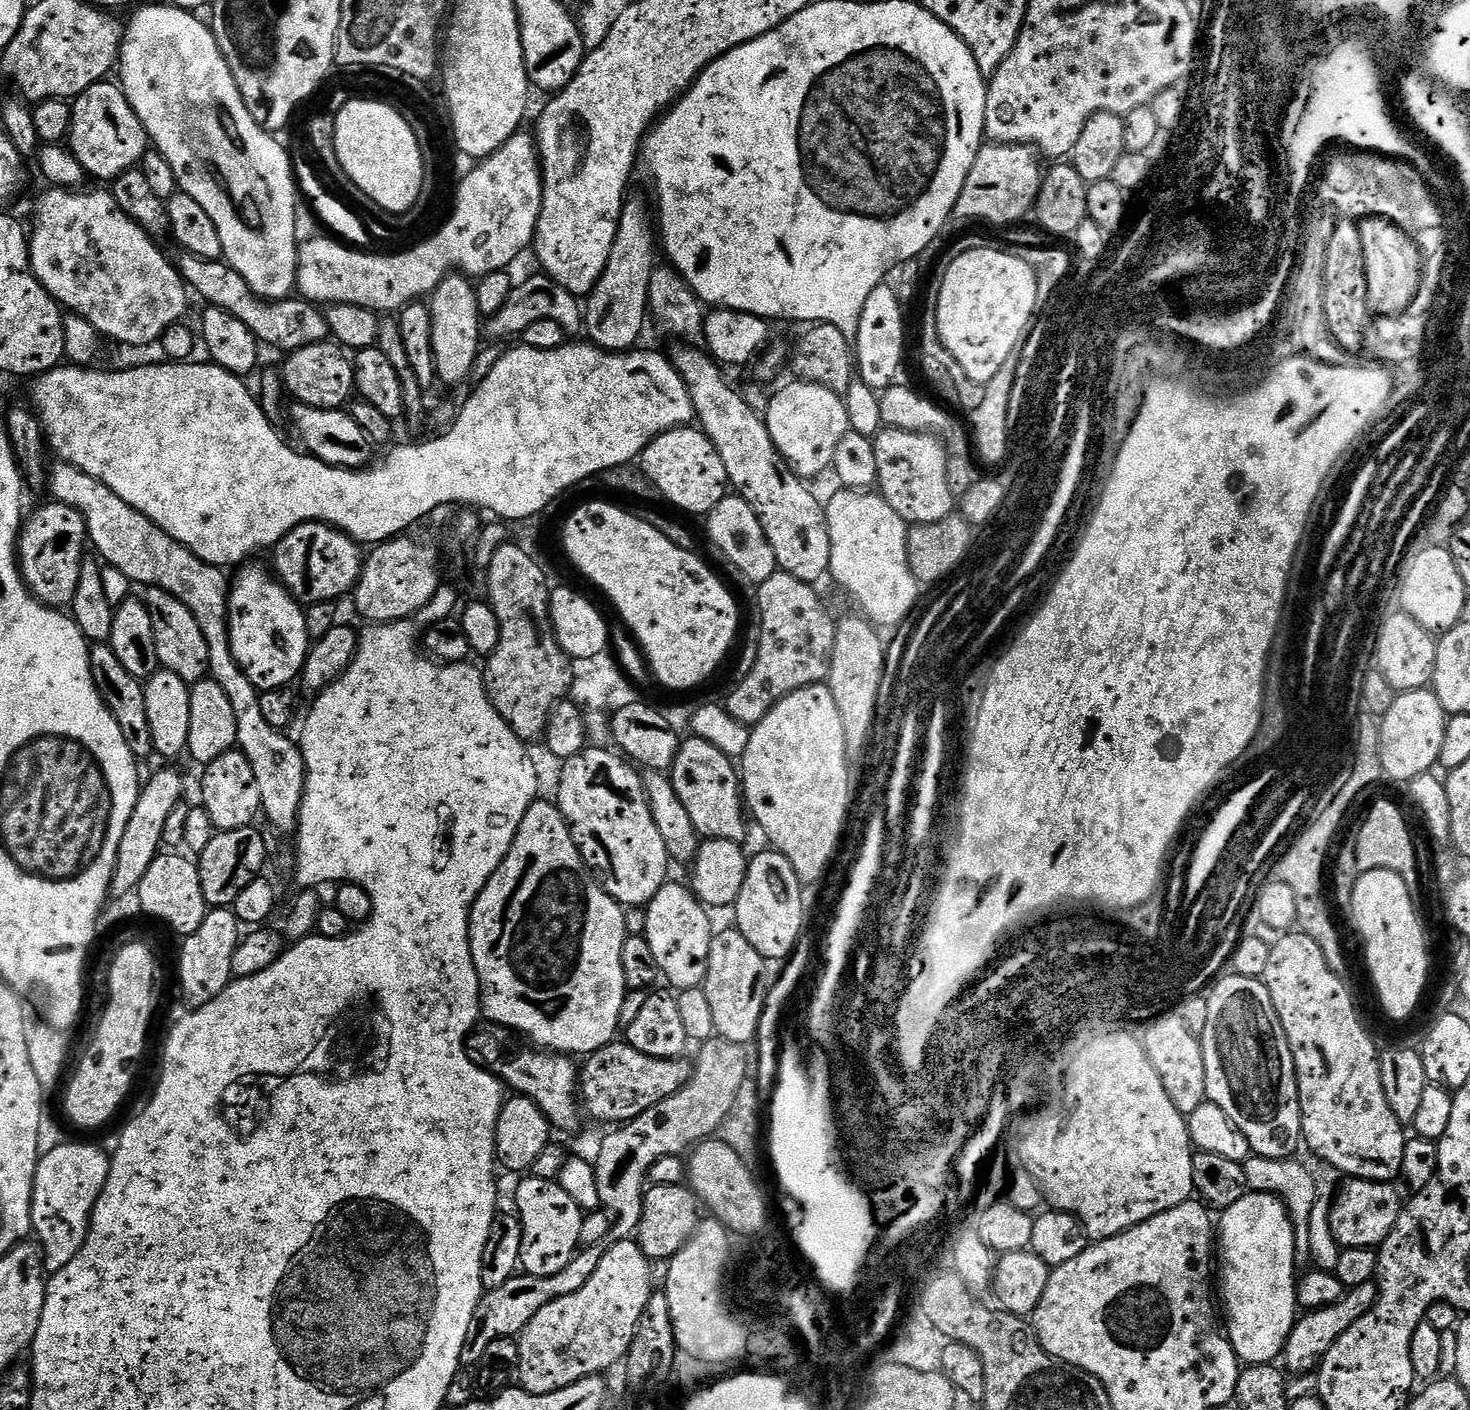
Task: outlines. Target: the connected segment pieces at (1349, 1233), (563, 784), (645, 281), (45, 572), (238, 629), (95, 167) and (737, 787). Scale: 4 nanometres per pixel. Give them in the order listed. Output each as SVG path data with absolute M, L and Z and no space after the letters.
M1379 1180L1343 1181L1345 1184L1336 1192L1332 1200L1332 1209L1328 1212L1326 1223L1333 1240L1345 1248L1371 1248L1384 1243L1384 1239L1396 1225L1397 1215L1402 1207L1402 1199L1396 1193L1396 1184Z
M588 746L569 760L563 761L561 768L564 769L556 784L554 803L564 815L585 869L589 873L596 872L592 874L600 887L621 906L644 906L666 882L667 876L664 875L668 872L670 857L666 842L662 842L662 834L658 834L658 826L654 826L641 775L634 772L636 770L633 765L623 755L612 752L607 752L604 746Z
M631 195L620 211L619 226L606 268L586 300L584 326L590 334L589 339L597 347L605 351L627 351L637 345L635 343L646 318L648 319L650 308L650 274L656 262L654 246L656 247L656 232L653 217L651 220L647 204L640 197Z
M47 502L23 521L18 535L18 569L25 588L42 604L71 605L82 571L80 555L86 548L84 519L76 508Z
M256 564L246 567L239 569L241 572L228 590L230 650L256 689L275 692L301 675L306 655L306 612L267 567L259 568Z
M101 82L90 86L71 101L72 121L66 144L72 156L84 167L89 177L111 182L118 174L137 167L149 151L150 141L138 114L130 106L119 83Z
M689 735L687 739L679 741L672 758L670 779L674 794L678 794L682 806L686 806L686 814L690 814L690 822L694 822L701 837L729 840L743 845L749 821L746 819L746 804L742 799L742 780L737 765L736 768L732 765L735 764L733 757L722 754L718 746L710 746L710 742L697 736Z

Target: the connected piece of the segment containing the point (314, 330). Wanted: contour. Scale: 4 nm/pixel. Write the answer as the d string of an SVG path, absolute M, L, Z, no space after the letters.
M187 254L181 255L181 260L178 260L178 267L180 270L180 276L183 278L185 285L193 293L196 292L198 295L201 296L202 299L205 301L203 302L205 305L214 307L214 308L221 308L222 310L226 310L226 314L234 314L234 318L238 318L238 322L242 322L242 326L246 326L246 330L250 330L257 338L257 341L261 345L267 346L269 344L272 348L281 348L282 352L284 354L290 353L290 352L296 352L299 348L305 348L306 346L310 346L311 344L322 344L325 343L329 339L330 333L328 330L328 317L325 315L323 311L317 305L313 304L311 300L305 300L303 298L289 298L286 300L263 300L262 297L254 295L254 293L250 290L248 286L246 286L246 282L243 280L243 278L240 277L237 272L230 267L230 265L227 264L223 259L219 260L203 260L202 258L198 258L197 256L189 256Z

